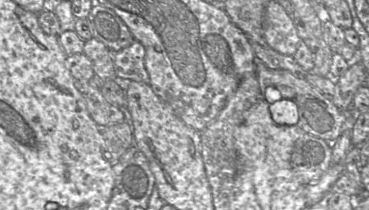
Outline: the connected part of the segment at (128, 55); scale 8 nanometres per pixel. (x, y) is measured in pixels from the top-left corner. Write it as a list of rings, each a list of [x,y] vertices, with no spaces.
[[[134,40],[134,42],[120,50],[113,53],[115,78],[122,82],[142,82],[149,84],[149,75],[145,68],[145,48],[144,46]]]

